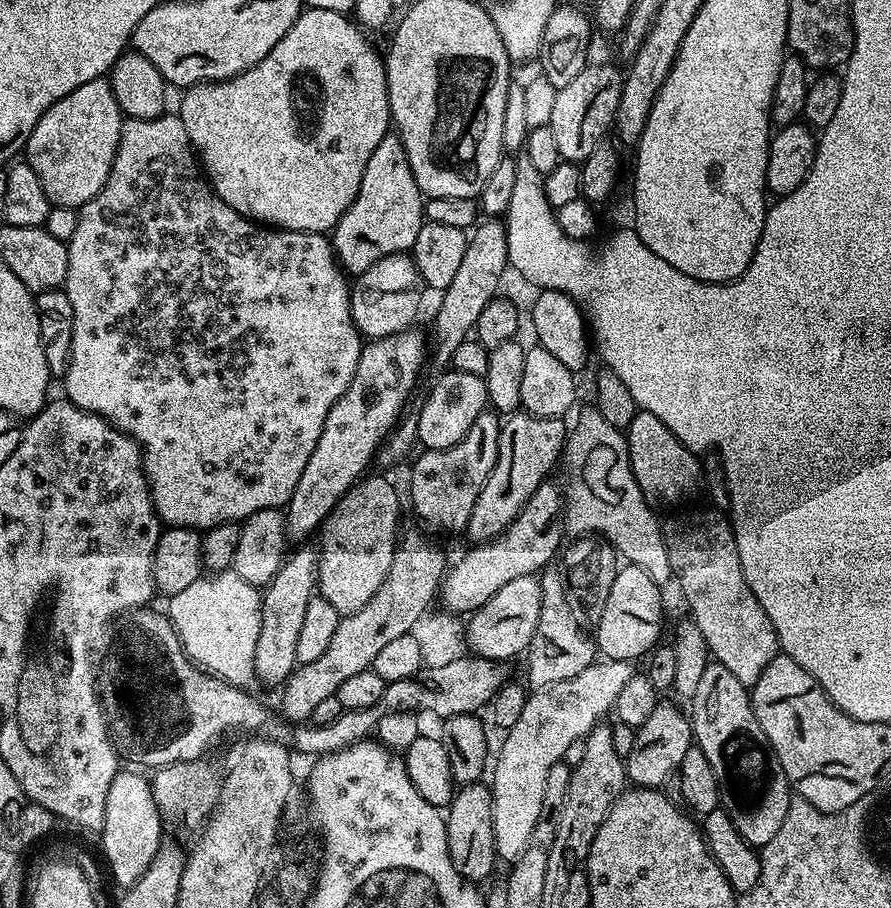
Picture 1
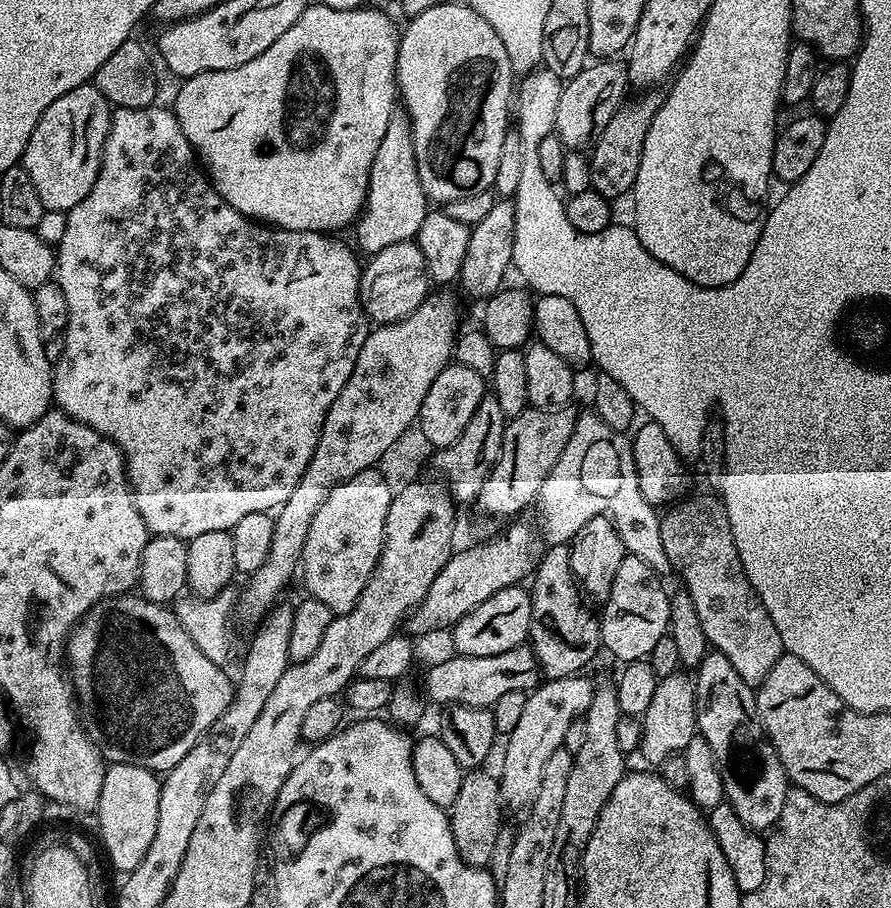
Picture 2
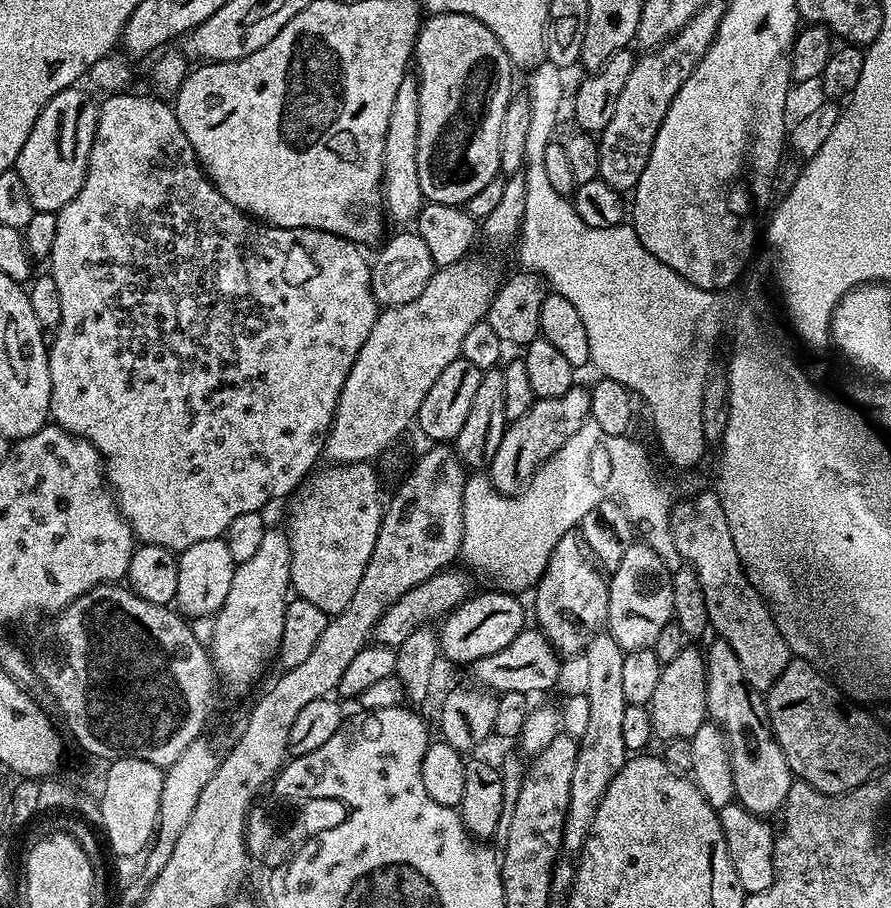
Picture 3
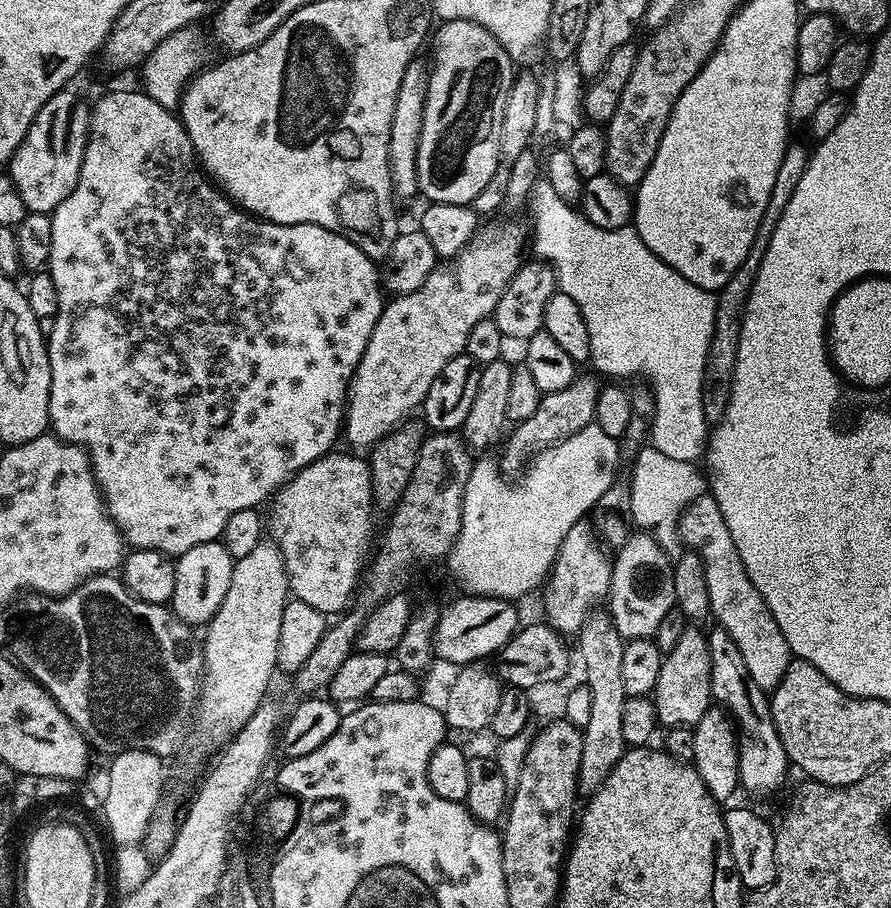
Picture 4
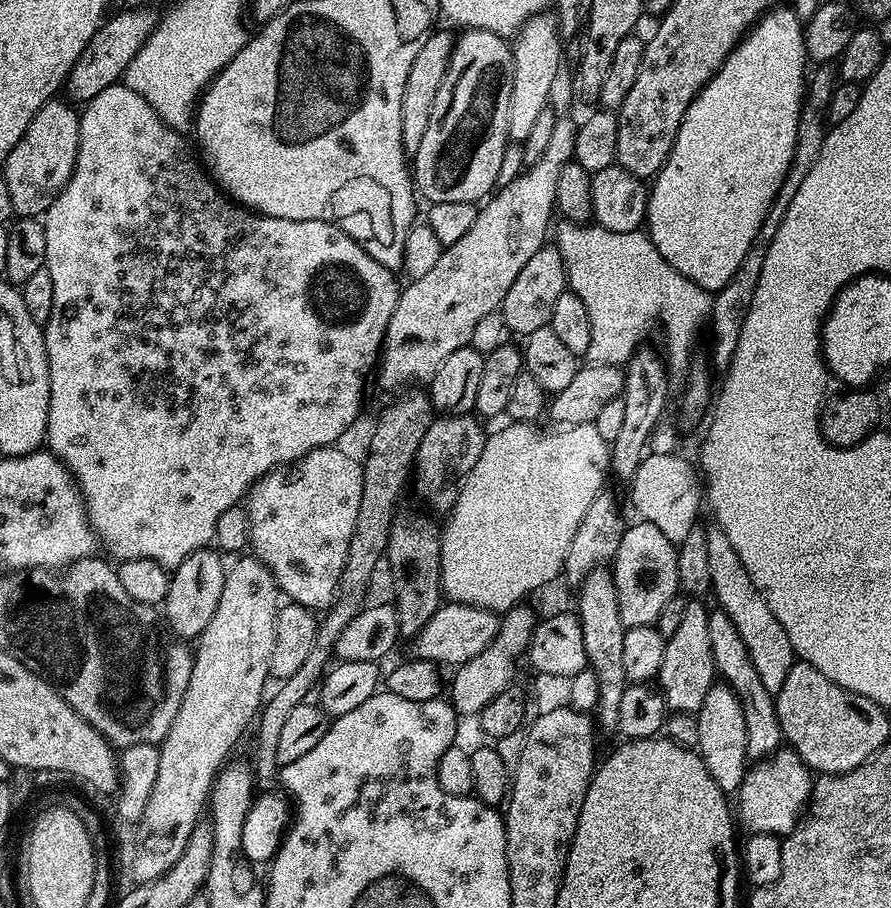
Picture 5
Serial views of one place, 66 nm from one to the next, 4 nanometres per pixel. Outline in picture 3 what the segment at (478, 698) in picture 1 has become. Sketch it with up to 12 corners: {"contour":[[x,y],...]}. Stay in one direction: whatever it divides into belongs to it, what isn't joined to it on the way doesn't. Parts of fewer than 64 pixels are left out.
{"contour":[[528,626],[498,654],[471,665],[493,693],[544,692],[561,657]]}

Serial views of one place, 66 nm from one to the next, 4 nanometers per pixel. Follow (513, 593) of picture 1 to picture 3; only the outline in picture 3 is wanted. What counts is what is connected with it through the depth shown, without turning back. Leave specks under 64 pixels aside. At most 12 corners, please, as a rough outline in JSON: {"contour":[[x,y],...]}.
{"contour":[[511,592],[468,599],[444,617],[439,651],[471,666],[524,631]]}

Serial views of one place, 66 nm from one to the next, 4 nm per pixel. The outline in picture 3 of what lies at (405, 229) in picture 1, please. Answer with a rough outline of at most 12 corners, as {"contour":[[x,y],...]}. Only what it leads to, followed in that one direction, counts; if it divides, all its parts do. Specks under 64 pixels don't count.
{"contour":[[402,78],[386,126],[382,195],[404,226],[425,203],[418,182],[420,81]]}

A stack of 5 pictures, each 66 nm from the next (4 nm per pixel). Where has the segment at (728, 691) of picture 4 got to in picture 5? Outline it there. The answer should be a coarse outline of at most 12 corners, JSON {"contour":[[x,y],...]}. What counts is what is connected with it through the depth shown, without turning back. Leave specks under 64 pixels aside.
{"contour":[[709,611],[716,675],[734,690],[753,761],[782,744],[762,686],[730,616]]}

